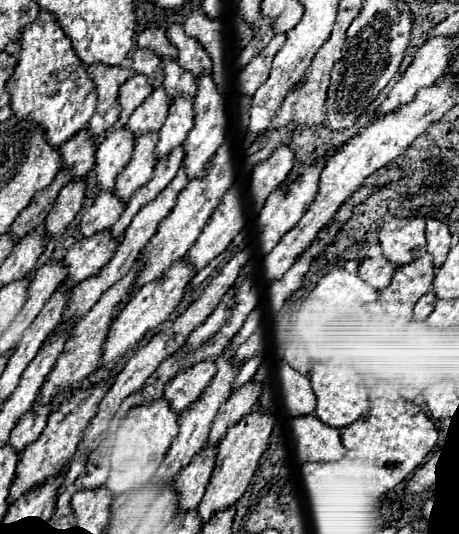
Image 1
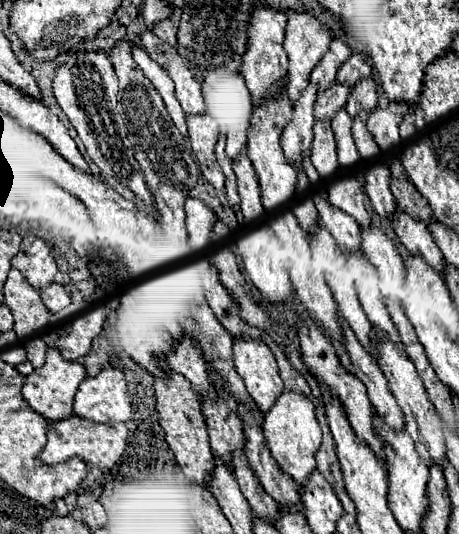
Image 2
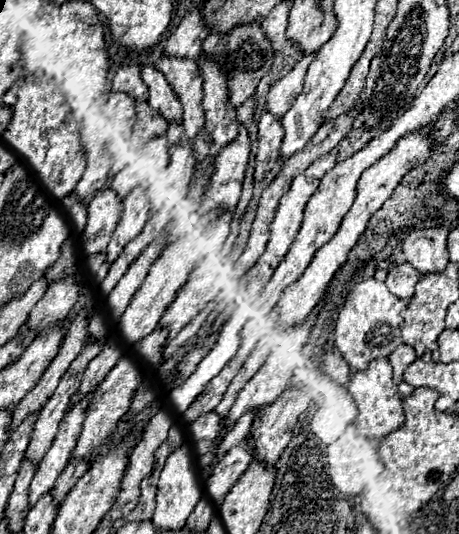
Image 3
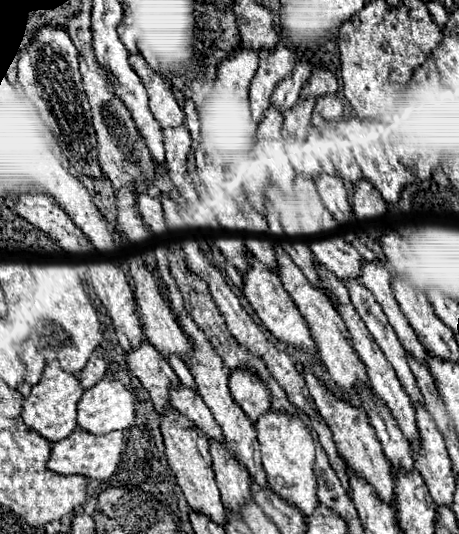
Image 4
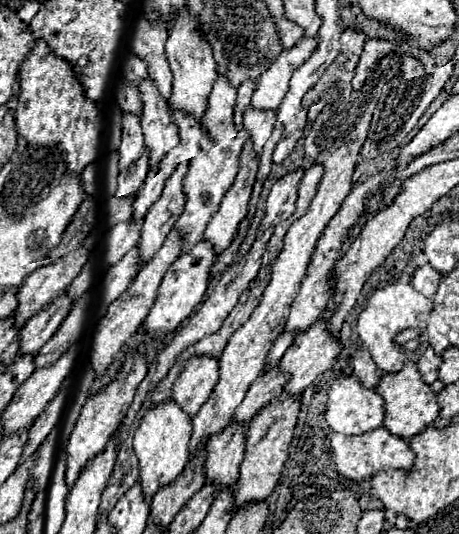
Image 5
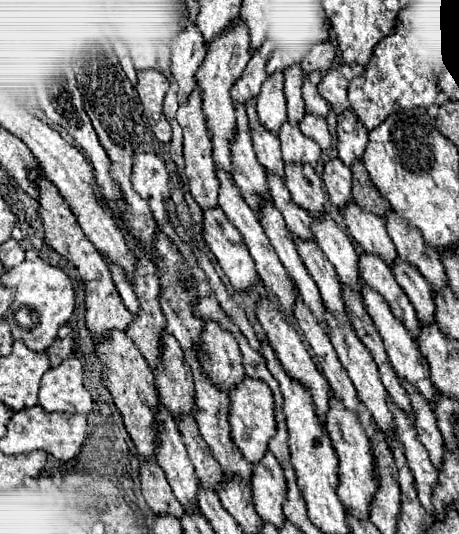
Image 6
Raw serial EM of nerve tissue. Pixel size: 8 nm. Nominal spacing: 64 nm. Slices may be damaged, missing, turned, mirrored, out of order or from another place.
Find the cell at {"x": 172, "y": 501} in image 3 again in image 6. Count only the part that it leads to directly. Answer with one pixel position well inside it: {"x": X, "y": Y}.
{"x": 252, "y": 421}

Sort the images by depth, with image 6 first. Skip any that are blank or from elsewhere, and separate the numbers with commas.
6, 2, 5, 4, 1, 3

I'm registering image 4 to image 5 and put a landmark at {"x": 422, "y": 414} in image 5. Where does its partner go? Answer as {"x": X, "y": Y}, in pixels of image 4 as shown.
{"x": 36, "y": 419}

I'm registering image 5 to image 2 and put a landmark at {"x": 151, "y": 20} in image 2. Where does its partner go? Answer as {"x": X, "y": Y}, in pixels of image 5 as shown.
{"x": 313, "y": 19}

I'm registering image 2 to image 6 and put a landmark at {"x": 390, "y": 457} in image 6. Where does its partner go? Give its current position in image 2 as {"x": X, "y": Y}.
{"x": 430, "y": 452}

